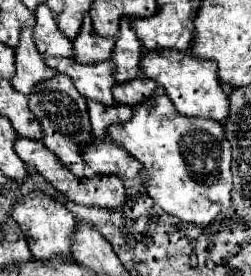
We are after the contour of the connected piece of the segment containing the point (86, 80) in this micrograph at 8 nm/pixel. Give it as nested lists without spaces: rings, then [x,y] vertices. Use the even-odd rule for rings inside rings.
[[[43,57],[49,67],[57,69],[59,73],[67,73],[75,85],[75,89],[85,97],[99,101],[107,107],[115,103],[113,87],[117,85],[113,77],[113,63],[99,63],[99,65],[81,65],[75,59],[47,59]]]

